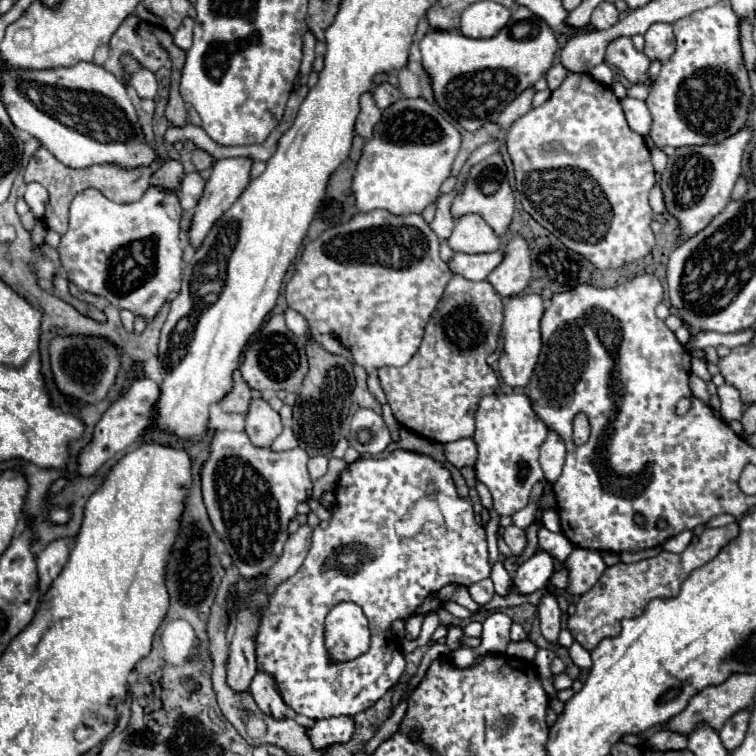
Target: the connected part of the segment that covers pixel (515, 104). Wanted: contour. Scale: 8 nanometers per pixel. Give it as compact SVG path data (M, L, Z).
M528 87L524 93L520 93L502 113L500 117L496 119L496 125L502 127L502 129L508 129L518 117L526 115L530 109L532 109L532 97L534 97L534 87Z

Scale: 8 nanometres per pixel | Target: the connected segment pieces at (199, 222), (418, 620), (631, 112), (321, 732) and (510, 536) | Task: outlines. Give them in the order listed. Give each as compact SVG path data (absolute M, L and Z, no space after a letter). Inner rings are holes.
M246 157L216 161L216 165L212 167L212 173L210 173L210 179L206 181L204 193L202 193L198 205L194 207L194 219L192 219L192 225L188 231L188 239L194 249L200 247L200 243L206 239L208 231L214 227L214 223L220 219L220 215L224 211L228 211L228 207L232 207L232 203L242 195L244 187L250 181L250 167L252 167L252 159L246 159Z
M414 615L406 619L406 639L416 639L416 633L420 633L420 625L422 625L422 617Z
M626 97L626 99L620 101L620 105L622 105L622 111L624 111L624 115L626 115L626 121L628 121L630 129L632 129L634 133L642 135L644 141L646 141L646 145L648 145L650 149L654 149L654 143L652 143L652 139L650 139L652 117L650 117L650 111L648 111L646 103L640 101L640 99Z
M332 717L318 719L312 727L306 729L306 735L312 741L312 747L318 751L328 749L336 743L348 743L354 735L354 719L352 717Z
M510 525L504 529L504 541L508 543L512 555L520 555L526 547L526 531L516 525Z

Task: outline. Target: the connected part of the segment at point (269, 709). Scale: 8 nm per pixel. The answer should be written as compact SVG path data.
M258 671L250 683L250 693L258 707L270 715L270 717L284 717L286 713L286 703L282 701L282 695L276 687L276 679L264 671Z

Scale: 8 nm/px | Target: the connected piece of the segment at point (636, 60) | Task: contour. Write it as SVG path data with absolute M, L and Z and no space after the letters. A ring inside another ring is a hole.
M620 37L608 45L606 63L618 67L618 71L630 83L640 83L646 87L652 85L652 79L648 75L648 67L652 61L642 51L636 51L630 37Z

